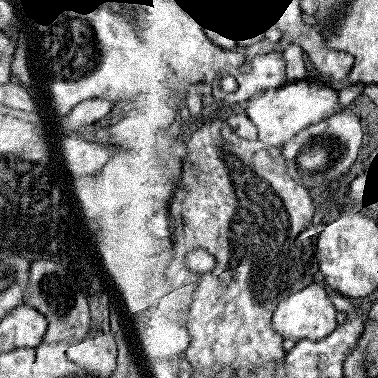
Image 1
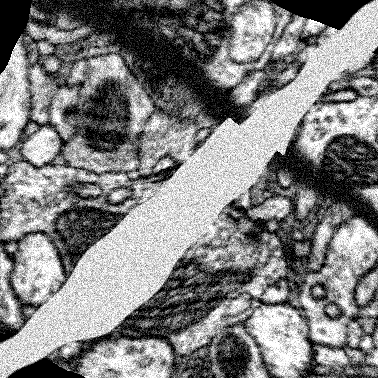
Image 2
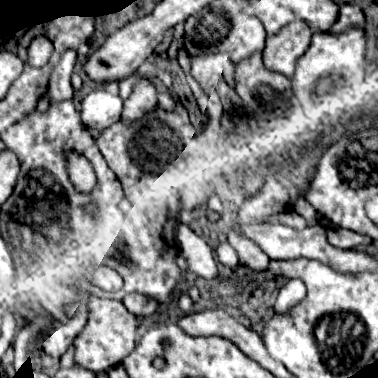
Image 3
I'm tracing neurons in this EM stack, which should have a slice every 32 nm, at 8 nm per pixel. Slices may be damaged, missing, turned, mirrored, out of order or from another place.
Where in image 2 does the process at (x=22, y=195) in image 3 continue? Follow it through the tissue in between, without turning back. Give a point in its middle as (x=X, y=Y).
(x=194, y=282)

